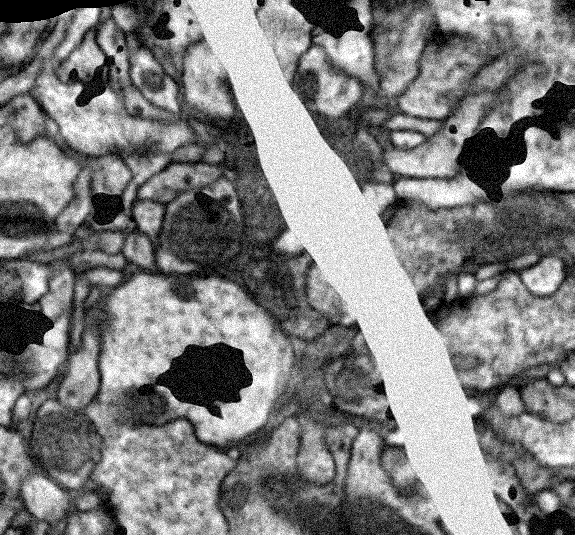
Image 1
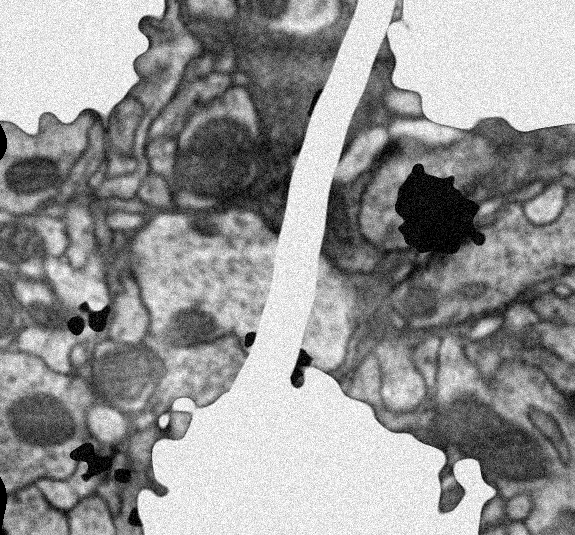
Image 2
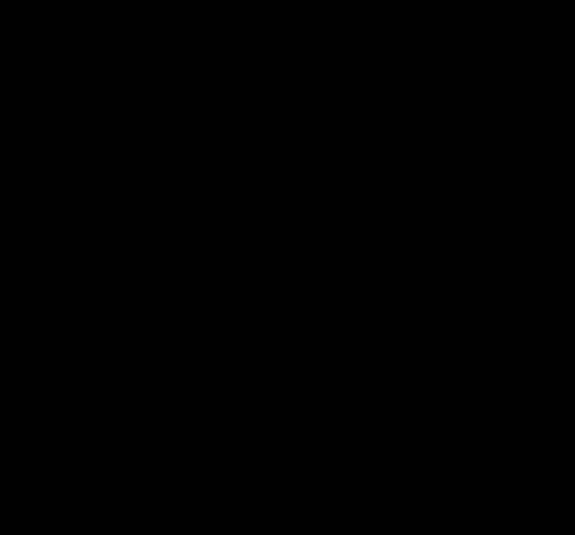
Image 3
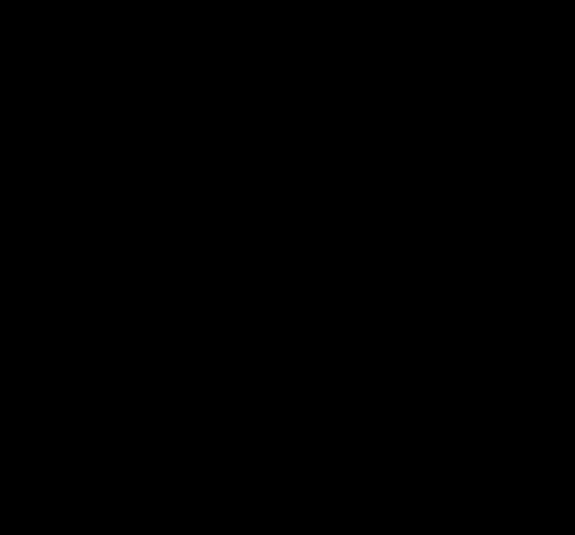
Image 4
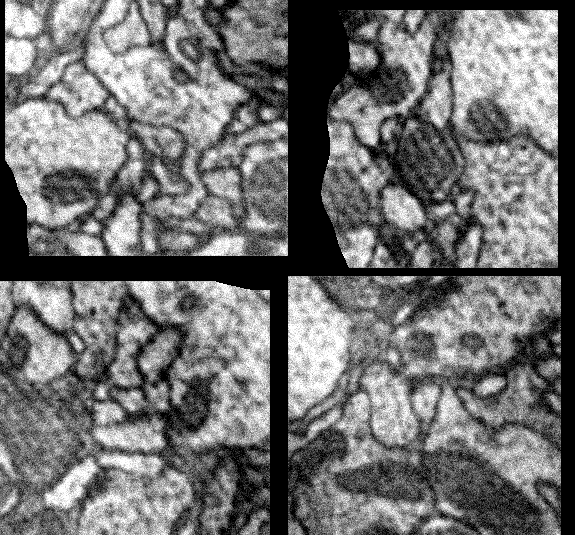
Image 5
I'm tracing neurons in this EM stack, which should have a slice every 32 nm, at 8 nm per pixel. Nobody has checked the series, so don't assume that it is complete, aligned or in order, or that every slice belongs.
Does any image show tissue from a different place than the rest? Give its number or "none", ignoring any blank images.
none

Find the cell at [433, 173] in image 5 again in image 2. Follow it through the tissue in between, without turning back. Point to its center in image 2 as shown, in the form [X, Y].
[128, 377]

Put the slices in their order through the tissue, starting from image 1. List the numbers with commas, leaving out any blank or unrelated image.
1, 2, 5

